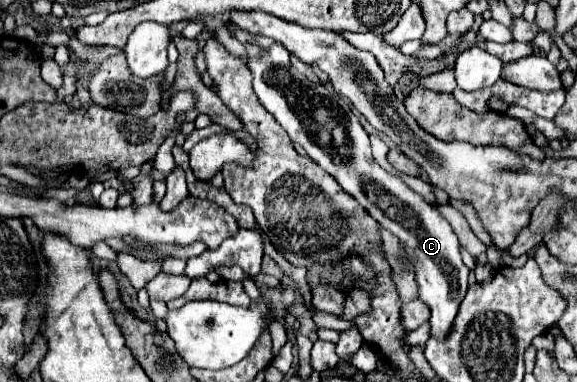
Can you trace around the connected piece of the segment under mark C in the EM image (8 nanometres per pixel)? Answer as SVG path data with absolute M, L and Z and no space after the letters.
M271 44L261 56L249 58L247 68L253 74L253 88L259 102L275 116L289 138L301 144L313 162L329 172L385 230L399 238L399 244L415 264L419 298L431 308L431 336L443 340L469 286L469 268L461 260L459 240L451 224L439 210L403 184L397 174L389 174L373 160L369 136L349 108L349 102L327 86L313 84L305 74L297 72L289 62L289 52L283 52L281 44Z

